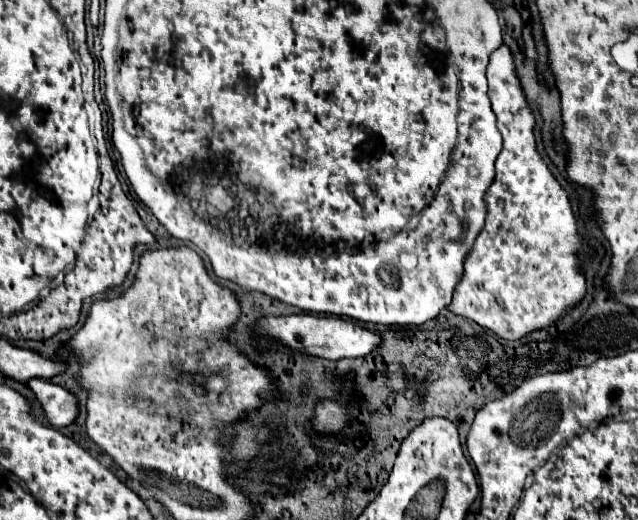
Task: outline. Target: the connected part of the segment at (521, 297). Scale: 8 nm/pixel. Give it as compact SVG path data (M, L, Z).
M500 45L490 55L488 65L488 85L492 111L498 119L498 129L504 139L504 149L496 159L496 177L486 191L486 225L476 237L468 257L464 259L464 273L454 287L452 303L446 307L454 315L466 317L476 325L494 331L506 341L518 341L538 329L550 327L554 321L562 319L568 309L576 307L586 295L584 265L580 265L582 255L592 255L592 247L580 237L576 229L576 217L570 205L568 193L550 173L548 165L542 161L536 149L534 125L526 93L520 85L514 57L508 45Z

